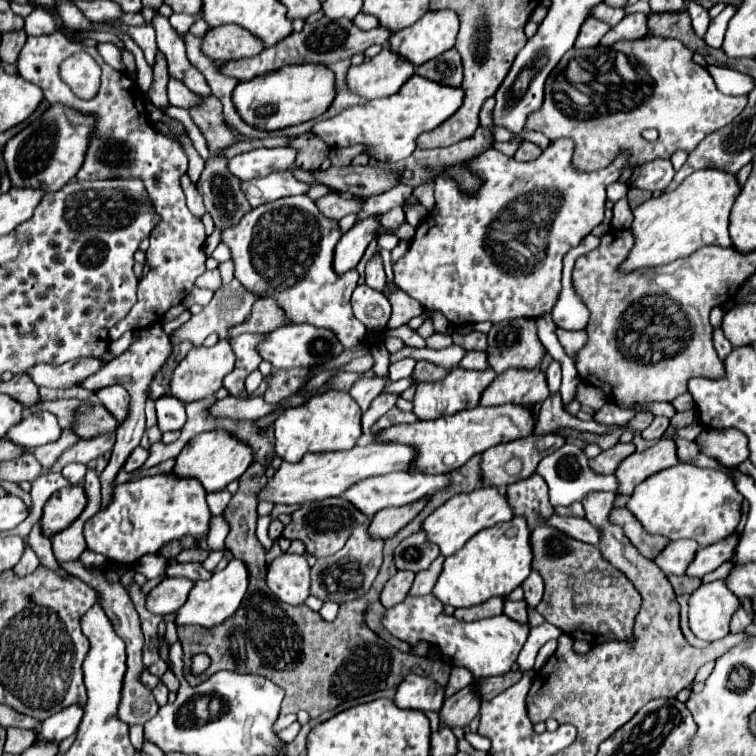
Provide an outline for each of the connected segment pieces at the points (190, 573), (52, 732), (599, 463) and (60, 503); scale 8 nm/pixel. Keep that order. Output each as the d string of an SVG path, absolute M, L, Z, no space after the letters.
M184 562L184 564L170 564L168 570L166 570L168 576L184 576L188 580L206 580L212 576L212 572L208 572L202 564L198 562Z
M72 704L66 710L60 710L58 714L50 716L42 722L38 740L42 740L42 742L58 740L60 742L60 740L68 738L70 734L74 734L78 730L82 716L84 716L84 706L82 704Z
M616 444L614 448L610 450L604 450L600 456L592 458L590 460L590 468L596 472L596 474L614 474L614 470L618 468L618 464L630 456L634 452L634 444Z
M82 484L66 486L64 490L54 492L46 502L44 516L40 520L42 536L50 538L52 534L68 528L82 514L86 504L88 504L88 498Z

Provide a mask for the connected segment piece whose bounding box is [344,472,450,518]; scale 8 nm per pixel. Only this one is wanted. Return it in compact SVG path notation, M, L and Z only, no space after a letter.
M392 472L392 474L384 474L384 476L374 476L374 478L366 478L358 484L354 484L352 488L348 488L344 492L344 498L358 508L362 514L366 514L368 518L372 518L378 510L388 508L388 506L406 506L412 504L424 496L428 496L430 492L436 490L444 490L448 486L450 478L440 474L440 476L432 476L432 474L408 474L408 472Z

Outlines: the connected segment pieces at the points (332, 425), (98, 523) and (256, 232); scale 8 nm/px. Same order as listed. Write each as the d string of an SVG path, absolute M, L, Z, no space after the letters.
M330 390L326 394L310 398L310 402L282 412L274 420L276 454L286 462L300 462L308 452L332 452L332 450L350 450L358 444L362 436L360 428L362 410L352 402L350 394L344 390Z
M156 474L118 484L114 488L114 502L110 502L108 510L100 510L86 522L84 536L90 550L118 564L134 564L144 554L158 552L170 540L178 540L186 534L194 538L206 536L210 516L206 490L196 478Z
M288 196L264 206L252 208L238 226L232 226L230 230L222 232L222 242L226 242L232 250L232 256L234 256L232 260L236 266L234 276L248 290L254 290L254 294L258 296L272 296L274 300L278 300L278 304L286 310L286 318L290 318L296 324L306 322L316 328L332 330L340 340L340 344L350 348L362 342L362 338L366 336L366 326L360 320L356 320L350 308L350 296L358 282L358 272L350 270L338 276L332 270L334 246L340 240L340 236L342 232L338 230L338 222L330 222L328 218L322 218L322 214L318 214L318 208L308 196Z

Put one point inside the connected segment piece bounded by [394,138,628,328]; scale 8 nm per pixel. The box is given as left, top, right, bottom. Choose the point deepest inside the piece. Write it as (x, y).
(448, 268)

